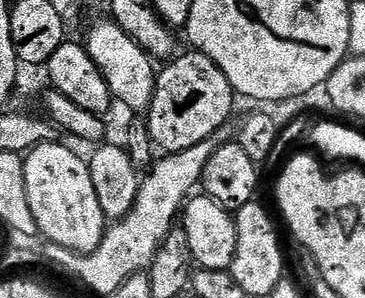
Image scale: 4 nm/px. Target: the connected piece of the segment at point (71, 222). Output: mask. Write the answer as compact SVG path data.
M63 142L43 143L24 155L26 169L26 197L30 201L30 213L34 213L36 230L45 235L49 244L65 247L77 253L91 253L104 239L106 220L102 205L98 205L98 193L94 193L94 181L90 181L90 169L85 156L75 155Z

